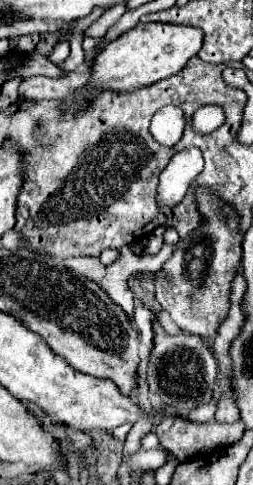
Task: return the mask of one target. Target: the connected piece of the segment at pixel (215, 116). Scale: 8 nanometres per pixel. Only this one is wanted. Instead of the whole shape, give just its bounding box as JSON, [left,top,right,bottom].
[193,106,223,132]

